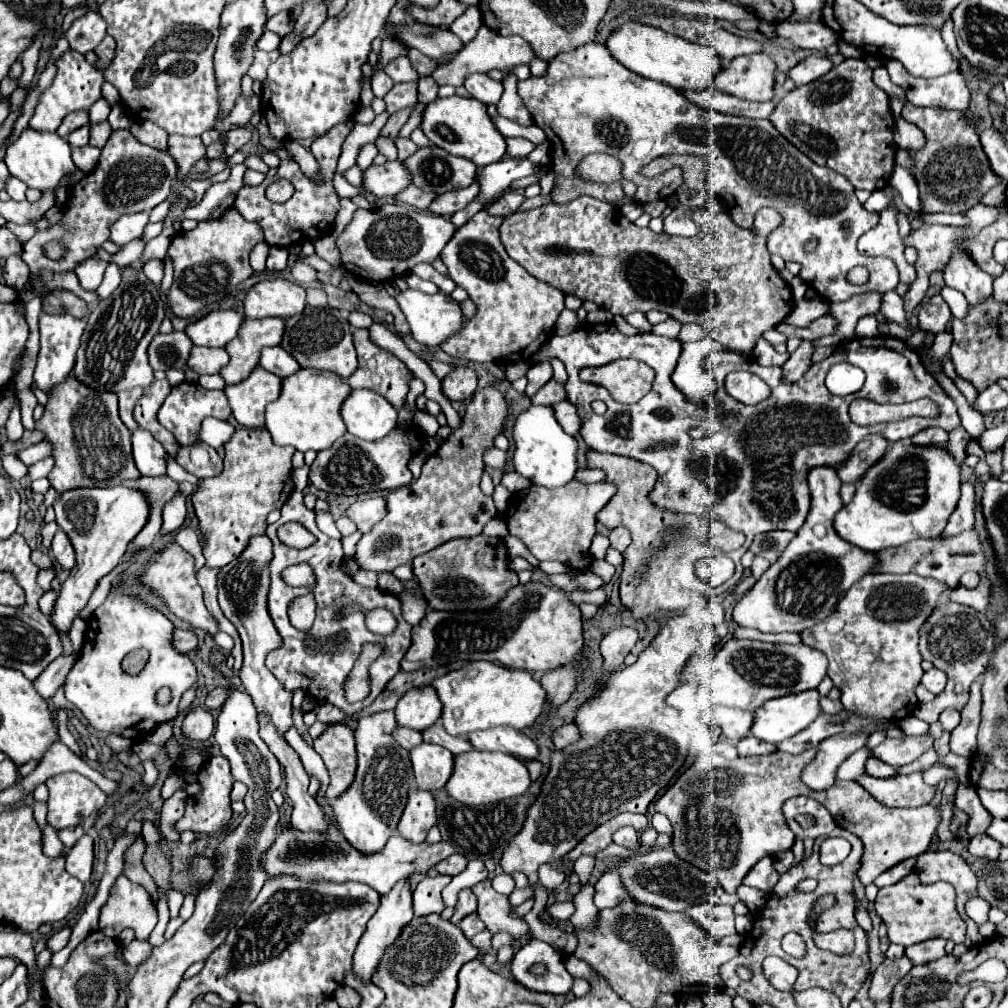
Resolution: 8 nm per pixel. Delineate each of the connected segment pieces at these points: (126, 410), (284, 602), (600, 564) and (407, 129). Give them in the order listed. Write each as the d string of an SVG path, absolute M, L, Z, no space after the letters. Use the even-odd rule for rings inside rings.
M134 387L134 389L126 391L126 393L118 393L118 399L120 399L120 403L118 403L118 407L120 407L120 419L130 429L130 433L138 429L138 423L134 421L132 411L134 411L134 405L136 405L136 401L138 401L140 395L142 395L142 387Z
M294 491L290 495L290 499L284 503L284 507L280 509L282 511L282 517L268 525L268 531L266 535L272 539L274 543L274 559L270 561L270 573L272 573L272 585L270 585L270 597L268 597L268 605L270 605L270 615L274 619L274 625L282 637L282 647L272 651L268 657L266 657L266 667L282 681L282 685L288 689L288 691L294 691L294 689L304 689L306 695L318 699L318 701L328 701L336 707L340 707L342 711L346 713L356 713L360 709L364 709L366 705L370 705L378 693L382 693L382 689L386 687L386 683L400 671L400 661L404 657L404 653L408 651L410 647L410 631L412 627L402 619L400 615L400 601L396 595L392 593L386 593L386 591L380 591L380 589L362 589L360 585L356 585L356 581L352 581L350 577L344 575L342 571L342 545L340 541L336 539L330 539L328 535L324 535L316 523L314 523L314 511L306 509L302 505L302 493L300 491ZM290 521L296 521L300 523L304 529L308 529L310 533L314 533L316 541L314 545L306 547L306 549L294 549L294 547L288 547L284 545L276 531L280 525L284 523L290 523ZM296 563L308 563L312 569L314 569L314 577L316 577L316 585L314 589L308 589L308 587L292 587L288 585L284 579L282 579L282 571L290 565L296 565ZM306 593L314 593L316 597L316 621L314 625L310 627L310 631L302 633L302 631L296 631L290 623L288 623L288 603L298 597L298 595L306 595ZM344 601L346 605L350 605L352 601L358 601L364 605L364 609L372 611L372 609L388 609L394 613L396 621L398 621L398 627L394 629L392 635L384 637L384 635L376 635L372 631L366 629L366 615L364 613L354 613L346 619L338 619L338 605L342 603L342 609L344 609ZM364 643L382 643L384 645L384 653L380 655L378 661L374 661L370 665L370 695L362 701L356 701L356 703L348 703L346 701L346 693L344 693L344 683L352 671L352 665L360 653L360 647Z
M604 559L602 561L592 561L590 563L590 567L588 567L594 575L598 575L598 577L602 577L602 581L604 581L604 585L608 585L610 581L612 581L612 575L614 575L614 567L610 565L610 563L606 563Z
M420 103L420 105L418 105L418 109L416 109L416 113L410 117L410 121L404 125L404 129L398 133L398 137L406 137L406 139L410 137L410 133L420 125L420 113L422 113L422 109L424 109L424 105Z

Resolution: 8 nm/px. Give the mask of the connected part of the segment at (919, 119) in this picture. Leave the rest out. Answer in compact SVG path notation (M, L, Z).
M906 103L902 109L902 117L918 125L928 141L922 151L910 151L916 161L916 181L924 211L928 213L966 211L968 207L974 207L990 187L1000 183L998 177L990 173L978 135L966 123L964 113L954 113L938 107L916 107L912 103Z

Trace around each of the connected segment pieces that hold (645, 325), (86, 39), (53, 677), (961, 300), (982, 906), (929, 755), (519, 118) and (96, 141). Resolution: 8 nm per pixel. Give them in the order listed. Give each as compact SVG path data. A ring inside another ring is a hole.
M632 313L632 315L628 315L628 317L624 317L632 327L638 327L640 331L650 331L652 329L652 325L644 319L644 315L642 313Z
M88 11L82 17L78 17L66 33L70 49L78 53L92 51L102 43L104 37L106 37L106 21L96 11Z
M68 655L68 657L58 657L56 661L52 661L44 671L42 675L34 681L34 689L38 691L40 697L44 699L50 699L64 683L68 671L72 669L76 657L74 655Z
M942 287L940 295L942 295L942 299L948 303L948 307L950 307L950 311L952 311L954 317L964 317L964 315L966 315L968 301L966 301L966 297L964 297L960 291L956 291L956 289L952 289L952 287Z
M980 897L970 899L970 903L966 905L966 913L968 913L968 917L974 919L978 925L982 925L982 923L988 921L988 911L990 911L990 905L986 905L986 901L980 899Z
M932 748L919 757L916 761L903 767L896 767L896 770L898 774L906 775L916 771L924 771L936 763L939 763L939 756L935 752L934 748Z
M510 75L502 83L504 83L504 95L498 101L498 113L502 117L512 119L518 125L532 125L534 123L532 121L532 115L530 115L530 111L526 109L526 105L522 103L522 99L518 95L518 87L516 87L518 85L518 79L514 75Z
M110 123L92 125L92 127L90 127L90 145L92 145L92 147L98 147L98 149L102 149L102 147L106 145L106 141L108 141L110 133L112 133L112 127L110 127Z

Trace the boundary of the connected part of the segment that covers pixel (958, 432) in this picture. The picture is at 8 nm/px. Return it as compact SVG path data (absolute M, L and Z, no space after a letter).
M956 427L950 431L950 441L948 441L948 449L954 453L956 461L962 463L964 461L964 449L966 449L966 443L970 441L970 435L966 433L964 427Z

